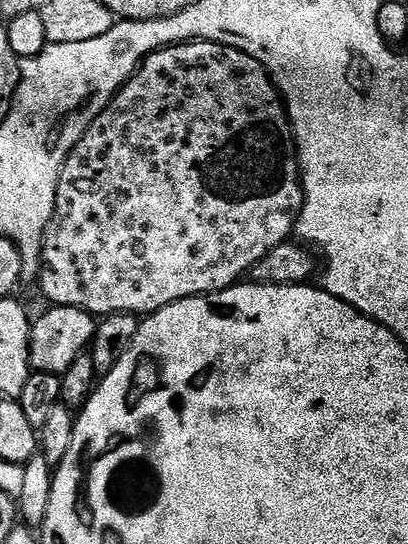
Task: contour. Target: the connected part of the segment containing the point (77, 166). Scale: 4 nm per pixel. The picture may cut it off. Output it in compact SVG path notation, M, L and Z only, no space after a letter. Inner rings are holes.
M182 42L179 46L156 50L114 94L112 102L89 125L65 161L57 185L55 212L45 229L39 275L41 290L45 293L46 303L79 308L94 316L148 316L184 298L215 294L218 290L240 283L243 276L252 271L253 265L267 256L267 252L271 252L294 233L297 215L301 213L301 205L304 203L305 192L301 189L301 164L297 160L293 124L277 87L259 60L247 52L218 42Z

